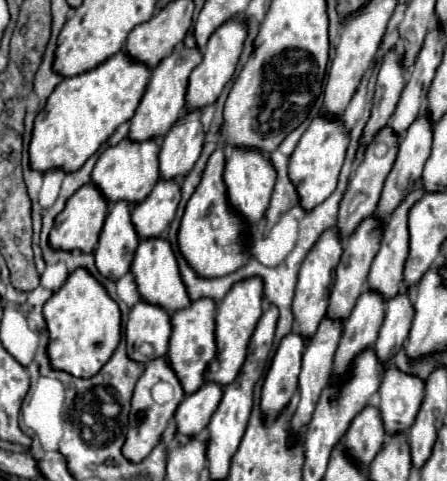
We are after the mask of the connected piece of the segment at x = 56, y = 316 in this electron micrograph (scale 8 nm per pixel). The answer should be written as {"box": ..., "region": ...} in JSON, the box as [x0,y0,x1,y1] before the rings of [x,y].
{"box":[43,269,121,377],"region":[[[75,269],[65,285],[51,295],[43,307],[43,315],[49,329],[49,359],[53,369],[67,371],[75,377],[95,375],[107,359],[111,359],[115,347],[121,341],[121,311],[109,297],[107,289],[85,269]]]}

